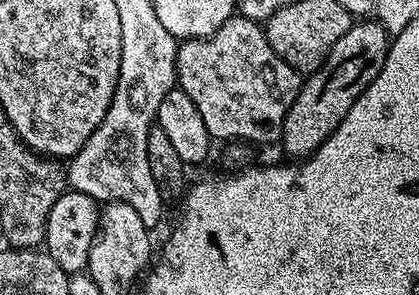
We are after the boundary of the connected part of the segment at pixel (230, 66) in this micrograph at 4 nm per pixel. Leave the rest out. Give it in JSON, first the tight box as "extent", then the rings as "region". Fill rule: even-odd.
{"extent":[176,16,303,144],"region":[[[232,16],[212,36],[207,38],[188,38],[178,47],[176,56],[178,69],[177,89],[188,92],[192,104],[196,104],[200,116],[204,119],[204,128],[208,128],[211,139],[227,138],[230,144],[251,144],[250,142],[277,143],[282,136],[284,116],[296,100],[303,79],[284,60],[272,52],[268,44],[266,31],[251,18]]]}

